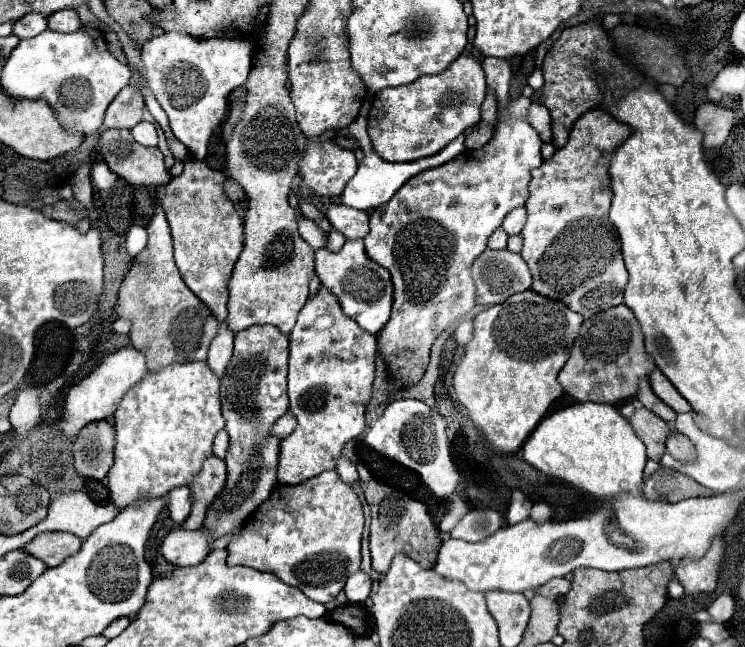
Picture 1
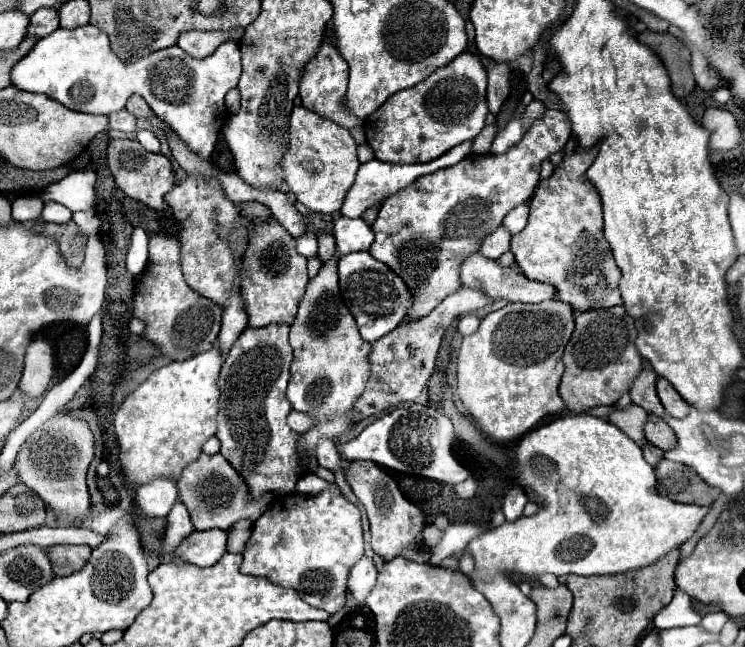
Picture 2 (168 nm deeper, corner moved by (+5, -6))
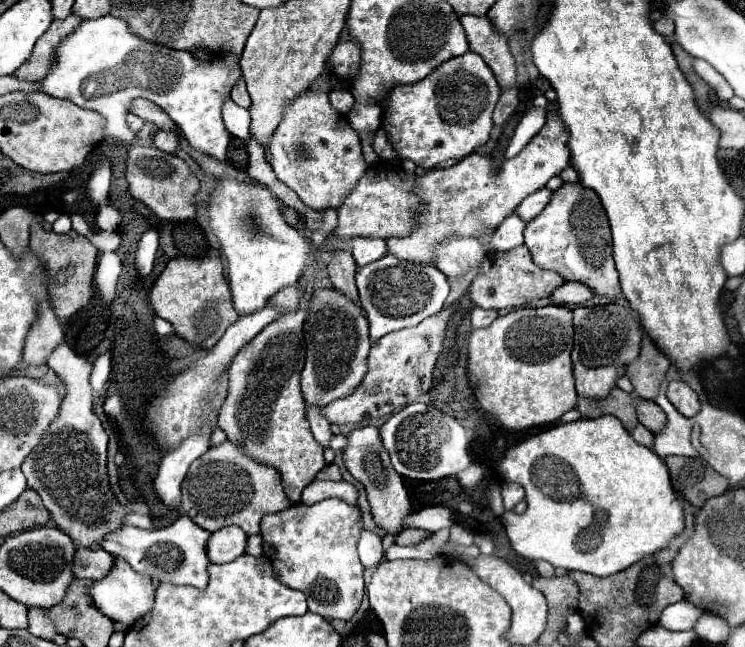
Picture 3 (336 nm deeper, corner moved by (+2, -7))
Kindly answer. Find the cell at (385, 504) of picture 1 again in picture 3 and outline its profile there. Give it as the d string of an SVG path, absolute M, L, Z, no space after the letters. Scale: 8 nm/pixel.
M365 425L365 427L357 427L349 433L347 437L347 449L343 451L343 461L347 471L365 485L369 503L371 503L371 511L373 511L373 519L375 523L385 529L385 531L395 531L399 533L403 529L403 519L413 511L411 503L409 503L409 495L407 489L403 485L401 475L397 475L397 471L393 471L391 461L389 461L389 453L385 451L385 447L381 447L381 437L379 437L379 427L373 425Z

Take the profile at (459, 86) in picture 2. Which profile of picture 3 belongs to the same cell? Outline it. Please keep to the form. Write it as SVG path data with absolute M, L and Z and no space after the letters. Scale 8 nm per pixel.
M467 51L441 63L419 83L397 85L383 115L383 129L401 159L411 159L417 167L429 171L445 159L463 159L489 141L491 113L499 95L501 87L489 65L483 63L481 55Z

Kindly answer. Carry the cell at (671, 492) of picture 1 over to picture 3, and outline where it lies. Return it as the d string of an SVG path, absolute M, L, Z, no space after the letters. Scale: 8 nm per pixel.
M673 455L667 457L665 463L669 467L673 487L695 507L701 507L707 499L729 489L729 481L723 475L717 475L717 471L713 471L713 467L709 467L703 459Z

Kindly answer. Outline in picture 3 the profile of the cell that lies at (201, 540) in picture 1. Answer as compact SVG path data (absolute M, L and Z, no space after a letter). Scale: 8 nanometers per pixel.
M229 525L229 527L215 531L207 545L207 555L209 555L211 563L229 563L229 561L235 561L237 557L245 555L247 537L249 535L245 531L241 531L241 527L237 527L237 525Z

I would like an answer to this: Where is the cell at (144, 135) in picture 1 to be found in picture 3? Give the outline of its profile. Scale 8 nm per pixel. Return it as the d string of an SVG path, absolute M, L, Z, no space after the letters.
M157 131L157 135L153 137L153 143L157 149L165 151L165 153L175 153L179 147L179 139L177 139L177 131Z

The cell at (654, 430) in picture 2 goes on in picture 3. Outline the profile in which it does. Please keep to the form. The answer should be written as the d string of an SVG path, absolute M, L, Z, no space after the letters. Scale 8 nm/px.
M635 397L635 403L637 403L637 419L653 433L659 433L667 423L661 407L657 407L655 401L647 401L641 397Z

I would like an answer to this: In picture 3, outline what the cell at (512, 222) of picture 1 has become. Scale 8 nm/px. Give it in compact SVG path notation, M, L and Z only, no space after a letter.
M543 187L543 189L539 189L539 191L535 191L535 193L531 193L519 207L517 207L517 215L523 219L523 221L531 221L531 219L535 219L543 209L545 209L545 205L551 201L551 189L547 189L547 187Z

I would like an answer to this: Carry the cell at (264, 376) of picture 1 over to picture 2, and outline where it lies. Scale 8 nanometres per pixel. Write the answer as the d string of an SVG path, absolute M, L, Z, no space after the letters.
M286 324L246 328L228 352L220 372L216 438L222 442L220 454L242 474L252 500L262 498L266 492L294 492L294 484L302 476L302 464L298 452L294 452L298 434L286 424L286 416L292 410L286 400L292 362L288 330Z

